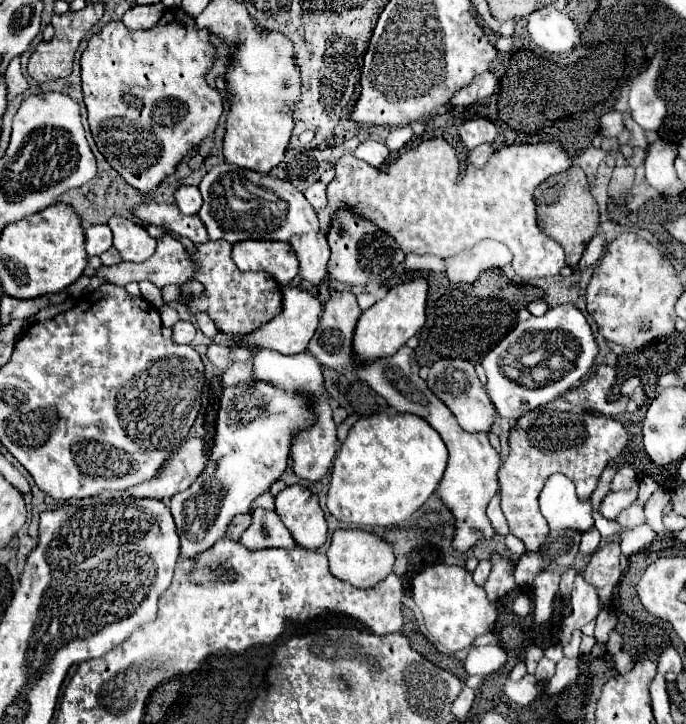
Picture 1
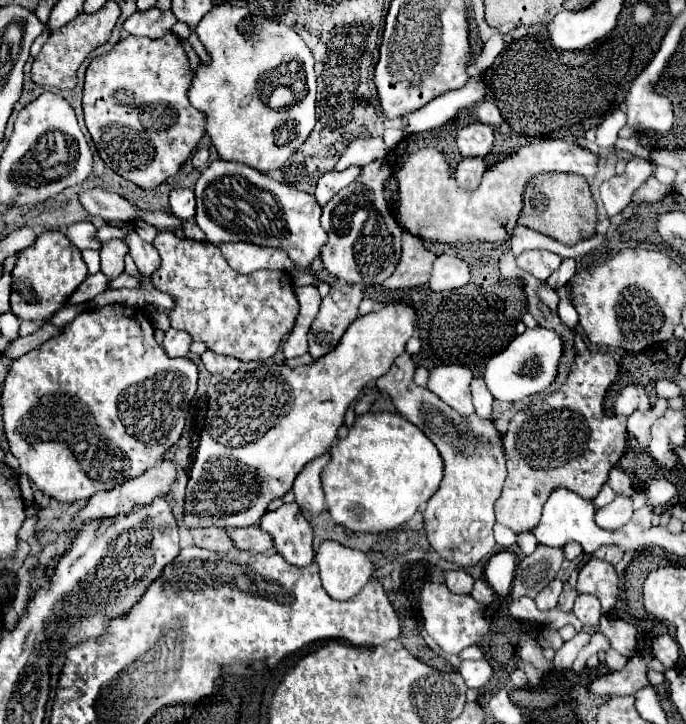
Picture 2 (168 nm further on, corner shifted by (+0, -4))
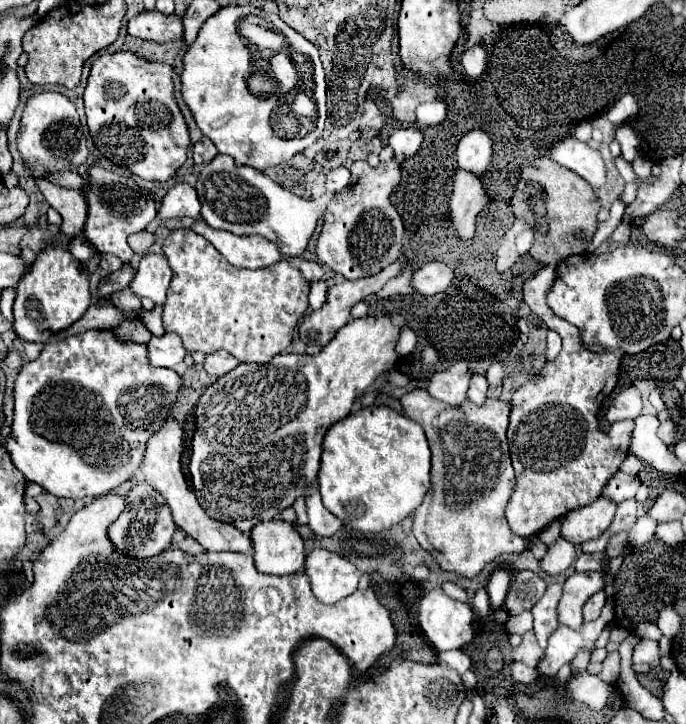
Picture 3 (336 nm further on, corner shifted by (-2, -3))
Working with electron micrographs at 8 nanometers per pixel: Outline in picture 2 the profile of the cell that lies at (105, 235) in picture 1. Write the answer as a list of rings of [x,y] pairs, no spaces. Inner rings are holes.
[[[78,222],[66,230],[66,236],[80,250],[100,250],[102,242],[96,238],[98,228],[90,222]]]

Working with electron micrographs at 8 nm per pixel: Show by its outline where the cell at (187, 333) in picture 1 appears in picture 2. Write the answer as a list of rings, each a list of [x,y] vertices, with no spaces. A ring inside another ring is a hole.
[[[170,328],[164,336],[164,342],[162,346],[166,348],[166,354],[172,356],[172,358],[178,358],[178,356],[188,356],[190,352],[190,344],[192,344],[192,336],[188,332],[182,332],[182,330],[174,330]]]

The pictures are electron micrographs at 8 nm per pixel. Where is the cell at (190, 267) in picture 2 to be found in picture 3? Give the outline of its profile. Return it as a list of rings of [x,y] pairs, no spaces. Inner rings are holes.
[[[176,229],[162,245],[164,255],[172,267],[172,281],[168,287],[162,325],[166,333],[180,335],[186,351],[202,351],[214,353],[218,349],[226,349],[240,363],[268,363],[274,355],[282,353],[294,335],[294,327],[308,311],[308,293],[310,283],[302,277],[300,269],[292,267],[286,259],[266,269],[238,269],[232,267],[214,245],[196,235],[192,229]]]

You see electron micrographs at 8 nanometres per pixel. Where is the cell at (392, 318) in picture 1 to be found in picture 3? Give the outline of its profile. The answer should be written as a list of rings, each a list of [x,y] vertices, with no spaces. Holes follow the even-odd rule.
[[[362,317],[362,319],[352,319],[348,325],[344,325],[336,337],[316,355],[296,355],[296,353],[284,353],[284,355],[276,355],[270,363],[264,365],[256,365],[256,363],[242,363],[236,369],[232,369],[228,375],[222,375],[216,383],[212,383],[202,397],[198,399],[198,405],[194,409],[196,415],[196,429],[194,429],[194,437],[192,437],[192,459],[190,459],[190,479],[192,479],[192,487],[196,493],[196,499],[200,503],[200,507],[216,521],[224,521],[224,523],[232,523],[234,527],[238,527],[244,533],[250,533],[252,527],[258,521],[268,521],[268,519],[276,519],[286,507],[292,507],[292,503],[304,495],[306,487],[308,487],[308,479],[306,479],[306,471],[312,471],[312,483],[316,481],[316,473],[318,473],[318,461],[320,461],[320,453],[322,453],[322,439],[328,431],[328,427],[344,417],[348,417],[352,403],[356,397],[362,397],[366,393],[366,389],[384,373],[388,371],[394,363],[396,363],[396,341],[398,341],[398,333],[400,327],[392,325],[390,317]]]

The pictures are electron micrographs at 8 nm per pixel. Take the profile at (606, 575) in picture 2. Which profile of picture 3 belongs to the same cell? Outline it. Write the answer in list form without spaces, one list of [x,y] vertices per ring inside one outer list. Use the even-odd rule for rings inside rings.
[[[602,571],[574,573],[568,577],[558,603],[558,623],[578,629],[583,623],[582,605],[592,593],[602,591],[602,587]]]

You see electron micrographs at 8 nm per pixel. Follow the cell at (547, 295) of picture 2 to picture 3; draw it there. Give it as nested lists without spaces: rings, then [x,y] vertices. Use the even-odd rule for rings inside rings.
[[[544,267],[538,271],[536,277],[524,283],[524,301],[530,307],[532,315],[540,317],[544,325],[552,331],[556,331],[562,337],[562,351],[554,361],[550,361],[536,377],[526,381],[522,387],[518,387],[512,395],[512,413],[510,413],[510,427],[508,427],[508,445],[510,445],[510,457],[516,471],[516,491],[512,493],[512,499],[506,509],[506,519],[510,529],[522,537],[536,537],[544,527],[548,527],[552,521],[564,517],[568,511],[590,505],[602,495],[602,489],[606,481],[620,469],[620,463],[628,455],[630,437],[634,423],[632,421],[618,421],[610,425],[608,431],[600,429],[598,423],[598,409],[602,401],[612,393],[618,381],[618,365],[620,359],[614,353],[594,353],[588,351],[582,345],[582,339],[568,321],[560,319],[550,311],[546,305],[546,293],[554,283],[554,267]]]

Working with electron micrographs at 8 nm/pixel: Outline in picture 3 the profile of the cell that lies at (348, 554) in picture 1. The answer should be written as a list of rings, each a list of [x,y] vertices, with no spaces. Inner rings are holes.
[[[314,549],[306,555],[304,571],[310,577],[314,597],[324,605],[334,605],[358,587],[358,569],[344,557]]]

